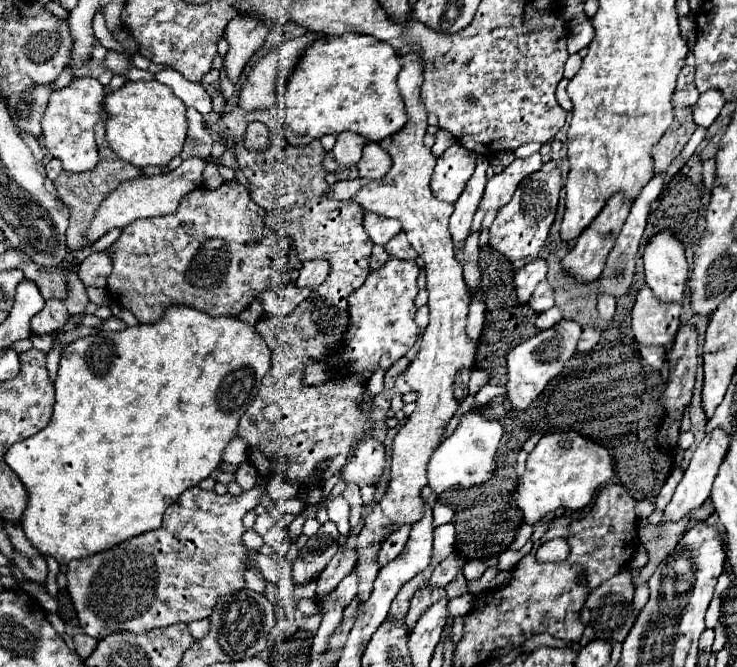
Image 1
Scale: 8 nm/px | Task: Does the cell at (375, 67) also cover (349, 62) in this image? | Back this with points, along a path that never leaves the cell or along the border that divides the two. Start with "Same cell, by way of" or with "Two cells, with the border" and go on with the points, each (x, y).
Same cell, by way of (365, 63)

